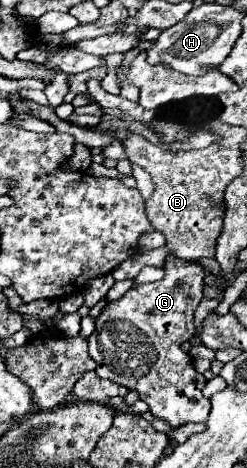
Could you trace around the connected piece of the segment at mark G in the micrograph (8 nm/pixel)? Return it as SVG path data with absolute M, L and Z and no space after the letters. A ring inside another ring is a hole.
M169 256L165 262L165 278L153 284L137 284L119 300L109 302L97 316L95 332L89 336L89 354L97 362L97 376L135 390L141 400L147 400L149 412L155 418L167 422L171 428L179 428L189 422L205 422L211 412L211 402L201 392L207 380L193 368L193 358L181 350L181 344L197 332L193 324L193 312L203 298L203 278L205 270L201 266L181 260L175 262L175 258Z

